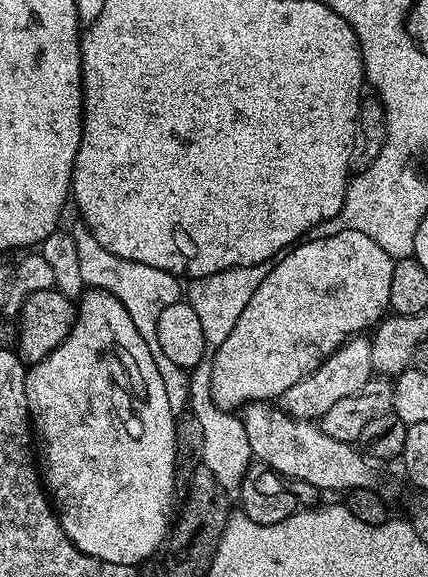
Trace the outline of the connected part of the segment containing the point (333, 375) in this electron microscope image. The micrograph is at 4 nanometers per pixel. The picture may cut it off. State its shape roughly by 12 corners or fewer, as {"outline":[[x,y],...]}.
{"outline":[[350,337],[277,399],[314,422],[372,380],[370,340]]}

